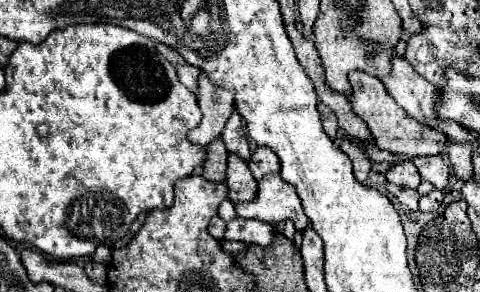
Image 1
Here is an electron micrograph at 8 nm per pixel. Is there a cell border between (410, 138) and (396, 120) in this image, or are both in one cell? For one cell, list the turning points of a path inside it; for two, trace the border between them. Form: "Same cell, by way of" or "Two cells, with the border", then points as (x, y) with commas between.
Same cell, by way of (396, 131)

